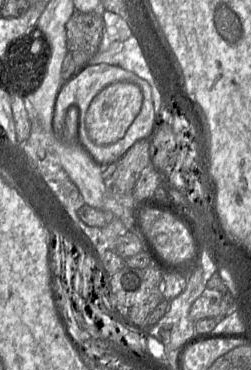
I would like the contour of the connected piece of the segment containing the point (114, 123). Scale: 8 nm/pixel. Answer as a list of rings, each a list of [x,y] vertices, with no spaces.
[[[116,82],[102,89],[91,101],[86,112],[86,129],[90,139],[99,146],[108,146],[121,140],[142,106],[140,88],[129,82]]]

